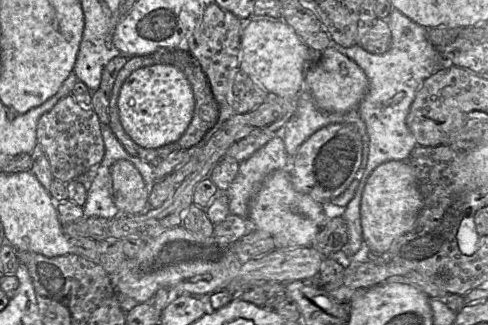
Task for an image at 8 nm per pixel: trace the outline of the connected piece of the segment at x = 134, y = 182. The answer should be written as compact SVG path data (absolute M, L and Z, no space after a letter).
M120 159L112 166L113 197L121 214L141 214L149 207L150 189L139 170L128 160Z

